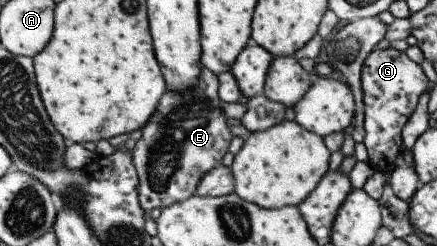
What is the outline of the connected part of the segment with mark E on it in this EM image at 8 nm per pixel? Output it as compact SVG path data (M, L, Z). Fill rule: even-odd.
M203 66L193 87L182 93L166 90L161 95L131 151L138 176L138 203L144 212L162 209L195 195L201 177L221 164L232 136L219 101L217 75Z

